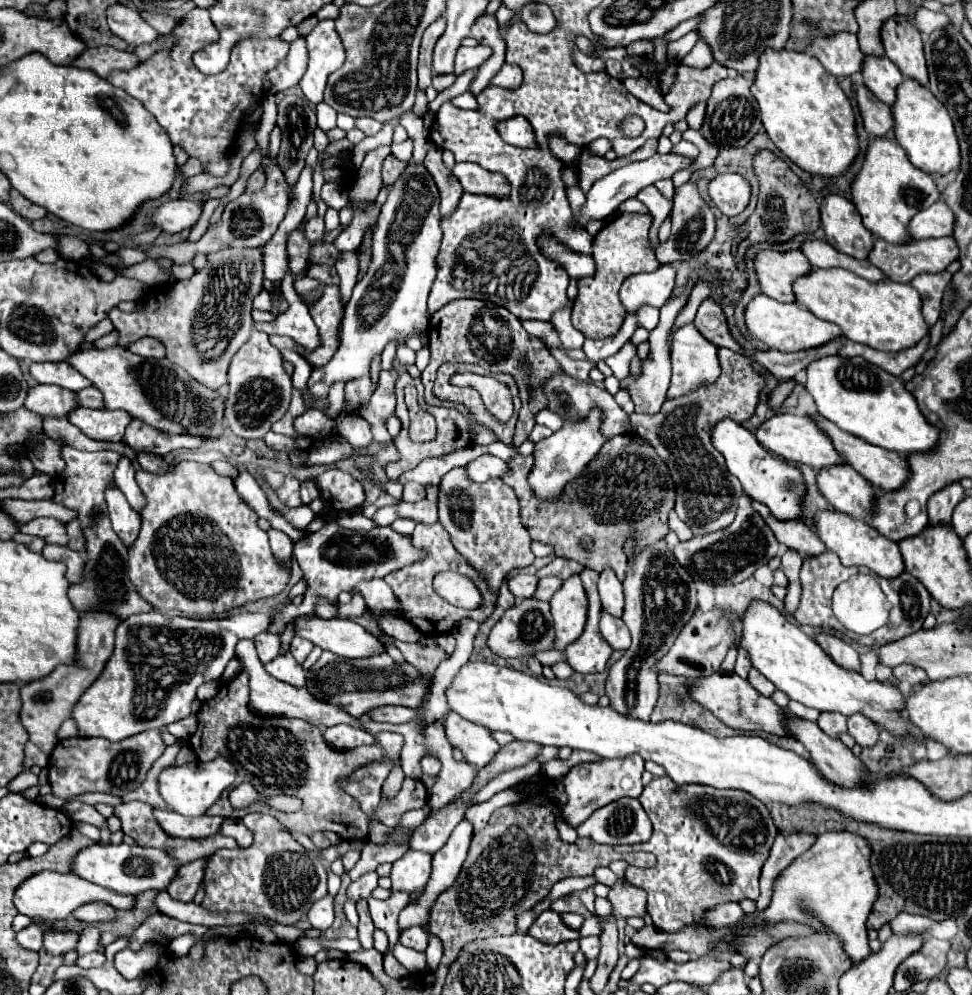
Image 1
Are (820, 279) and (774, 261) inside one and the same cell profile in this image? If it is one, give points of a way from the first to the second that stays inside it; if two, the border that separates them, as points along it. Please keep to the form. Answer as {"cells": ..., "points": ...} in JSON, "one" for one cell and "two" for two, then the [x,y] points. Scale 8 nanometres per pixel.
{"cells":"two","points":[[795,301],[794,291],[792,288],[794,280],[796,278],[799,278],[799,275],[807,274],[807,271],[813,270],[813,268]]}

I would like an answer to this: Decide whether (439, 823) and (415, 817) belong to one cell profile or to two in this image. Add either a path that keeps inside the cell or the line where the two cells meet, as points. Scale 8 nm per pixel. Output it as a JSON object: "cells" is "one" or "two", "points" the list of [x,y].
{"cells":"two","points":[[415,829],[417,829],[419,825],[422,825],[427,819],[429,819],[429,815],[431,815],[431,813],[434,812]]}

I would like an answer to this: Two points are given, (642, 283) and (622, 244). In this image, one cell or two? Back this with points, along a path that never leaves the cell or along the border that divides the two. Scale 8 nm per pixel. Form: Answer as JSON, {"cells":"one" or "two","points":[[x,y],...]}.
{"cells":"two","points":[[627,313],[619,297],[619,291],[624,280],[634,274],[655,272],[661,265]]}

